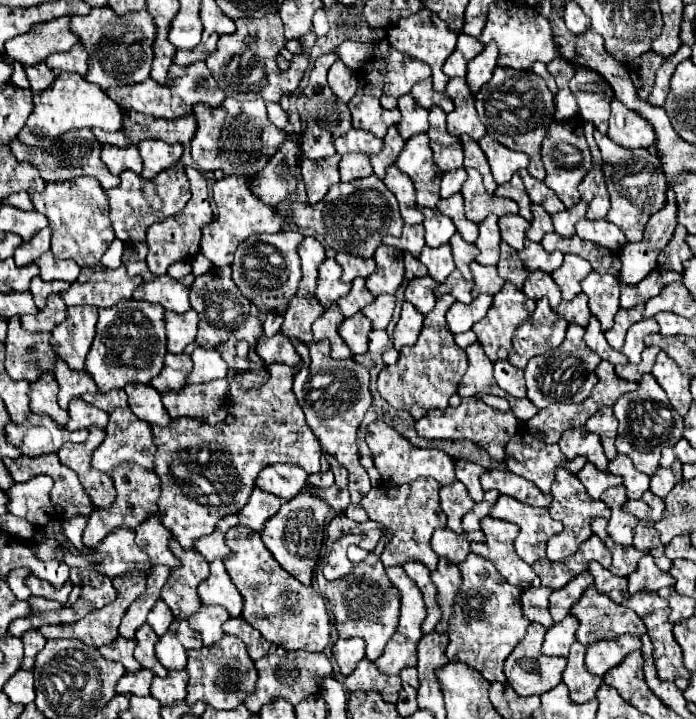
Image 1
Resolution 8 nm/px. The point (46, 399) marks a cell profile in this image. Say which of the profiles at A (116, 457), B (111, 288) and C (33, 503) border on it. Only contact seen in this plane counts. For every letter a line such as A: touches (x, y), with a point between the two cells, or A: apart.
A: apart
B: apart
C: apart

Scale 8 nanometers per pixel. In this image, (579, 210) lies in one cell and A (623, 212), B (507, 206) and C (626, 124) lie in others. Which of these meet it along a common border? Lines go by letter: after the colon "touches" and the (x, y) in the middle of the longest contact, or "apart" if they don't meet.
A: apart
B: apart
C: apart

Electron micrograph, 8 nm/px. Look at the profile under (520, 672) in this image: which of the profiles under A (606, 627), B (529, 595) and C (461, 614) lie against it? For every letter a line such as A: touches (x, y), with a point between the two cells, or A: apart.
A: apart
B: touches (539, 624)
C: touches (511, 652)

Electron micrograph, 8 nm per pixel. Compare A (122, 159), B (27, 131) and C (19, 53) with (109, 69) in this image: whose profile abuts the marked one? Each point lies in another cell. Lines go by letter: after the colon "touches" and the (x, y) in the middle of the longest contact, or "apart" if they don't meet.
A: apart
B: touches (94, 84)
C: touches (76, 35)

